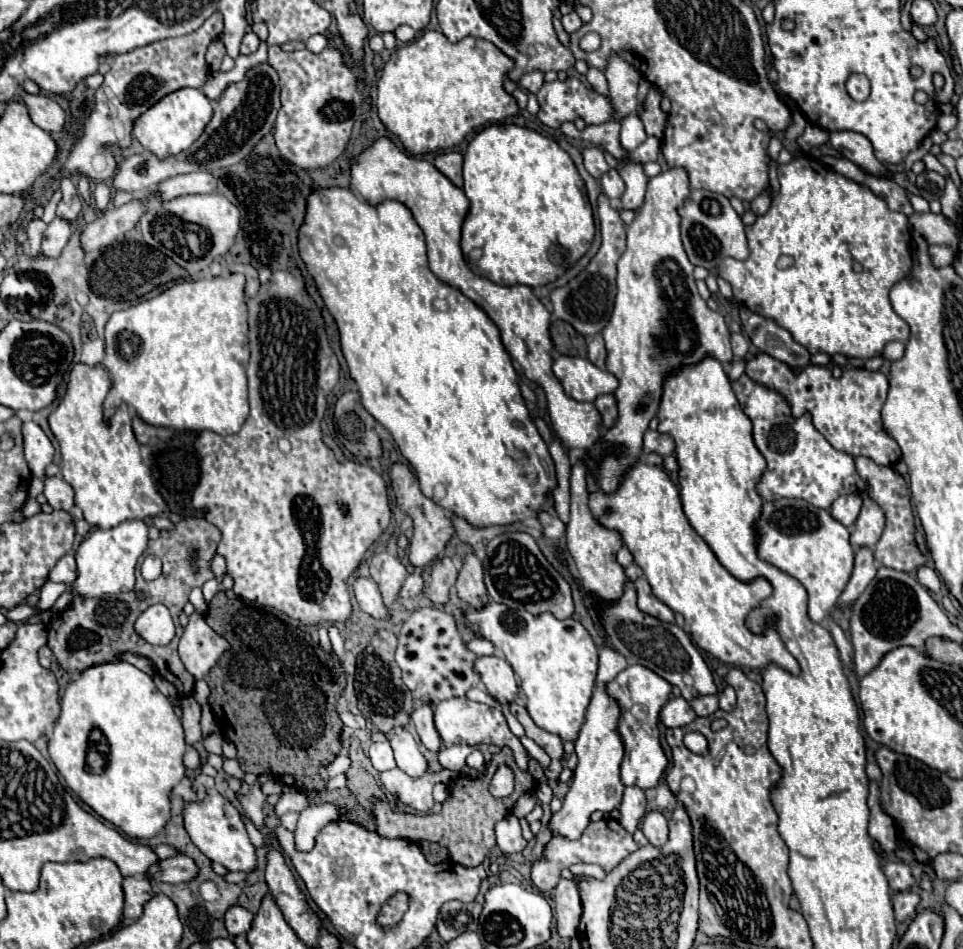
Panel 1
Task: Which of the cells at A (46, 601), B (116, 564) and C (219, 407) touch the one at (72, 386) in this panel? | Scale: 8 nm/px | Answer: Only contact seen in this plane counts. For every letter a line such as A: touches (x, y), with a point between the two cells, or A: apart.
A: apart
B: touches (119, 523)
C: touches (107, 395)

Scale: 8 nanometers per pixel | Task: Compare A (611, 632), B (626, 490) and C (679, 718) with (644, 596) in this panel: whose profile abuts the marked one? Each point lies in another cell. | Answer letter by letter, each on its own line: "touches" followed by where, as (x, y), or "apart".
A: touches (647, 612)
B: touches (656, 596)
C: apart

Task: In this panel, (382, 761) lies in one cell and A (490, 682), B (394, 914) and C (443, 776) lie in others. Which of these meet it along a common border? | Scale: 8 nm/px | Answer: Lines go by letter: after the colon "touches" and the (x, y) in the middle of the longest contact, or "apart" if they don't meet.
A: apart
B: apart
C: touches (387, 769)

